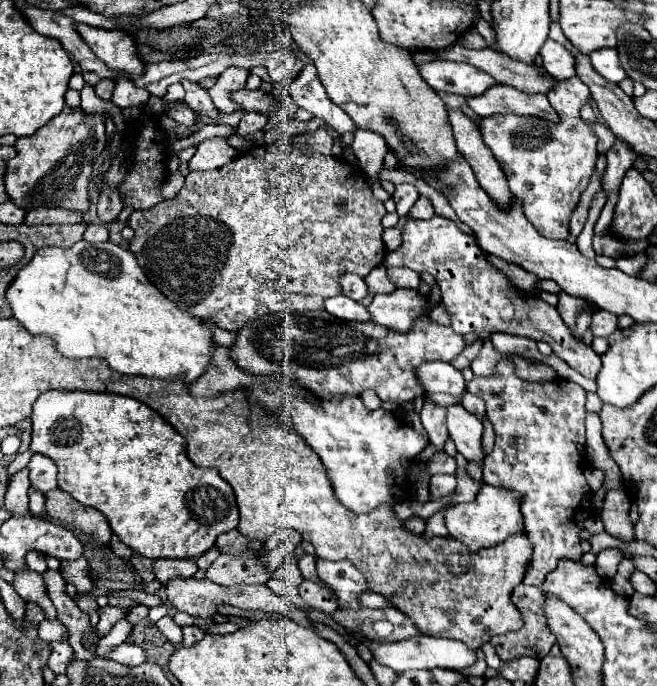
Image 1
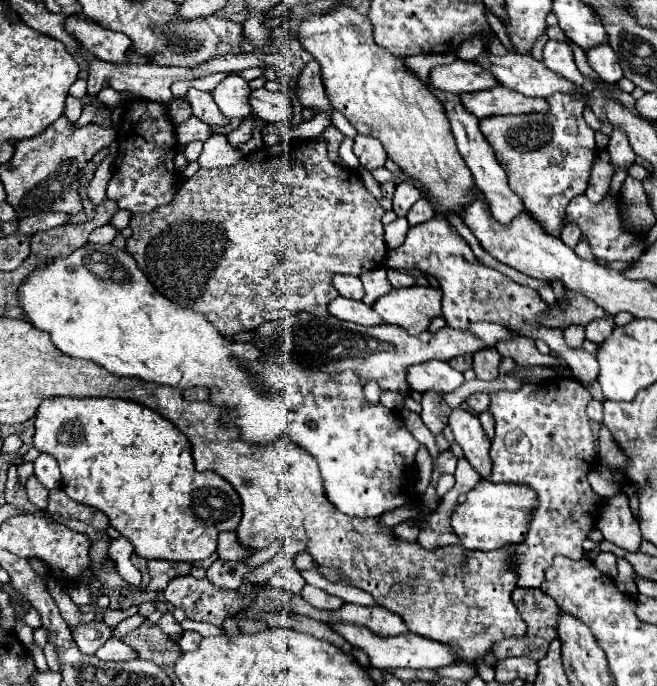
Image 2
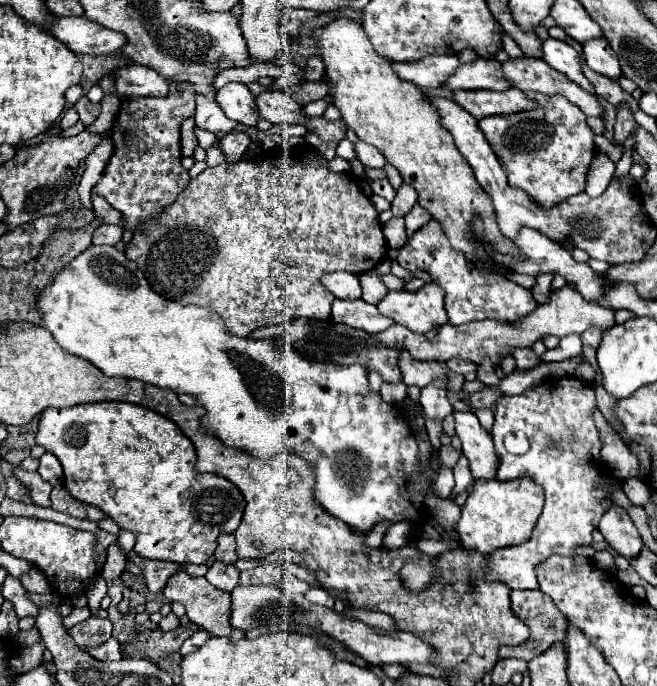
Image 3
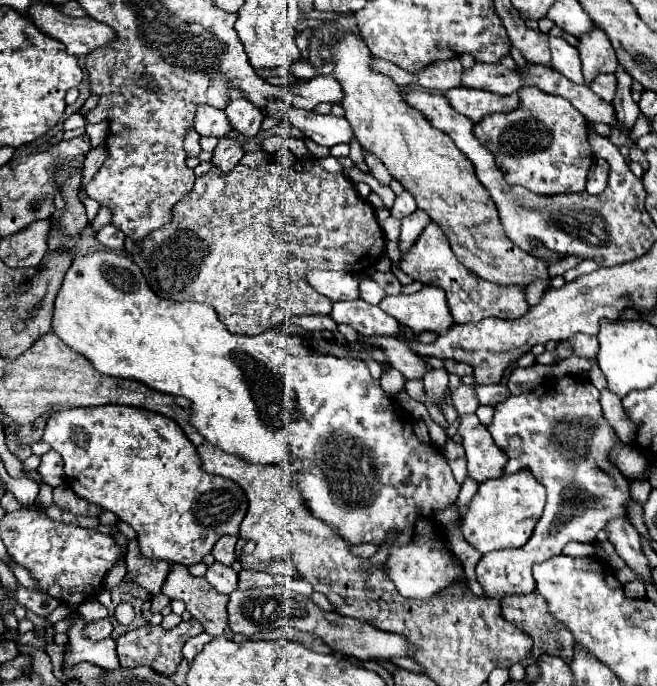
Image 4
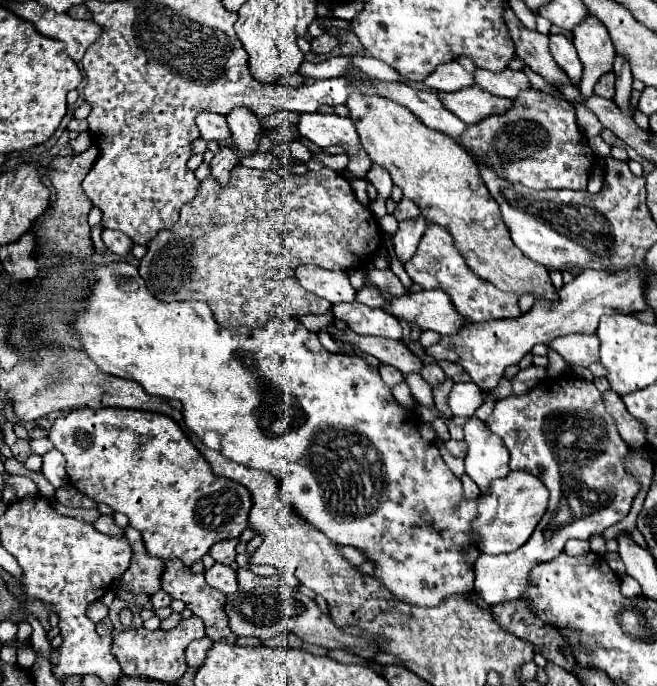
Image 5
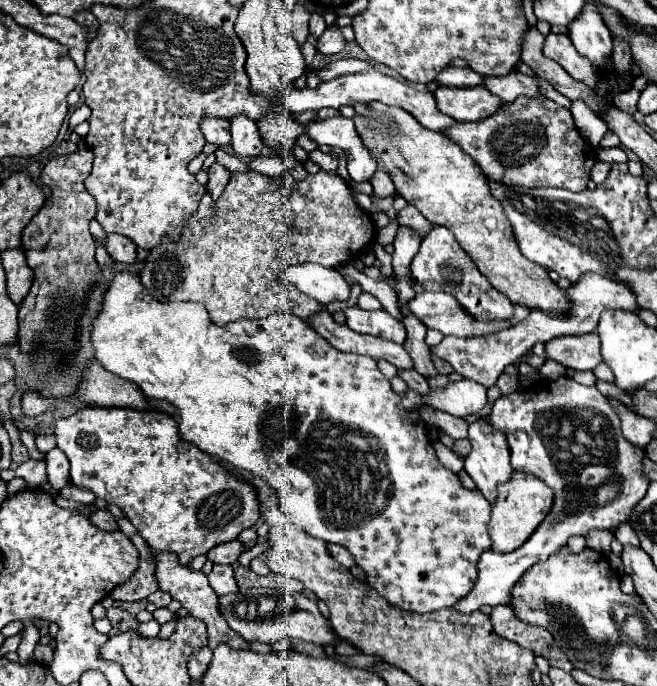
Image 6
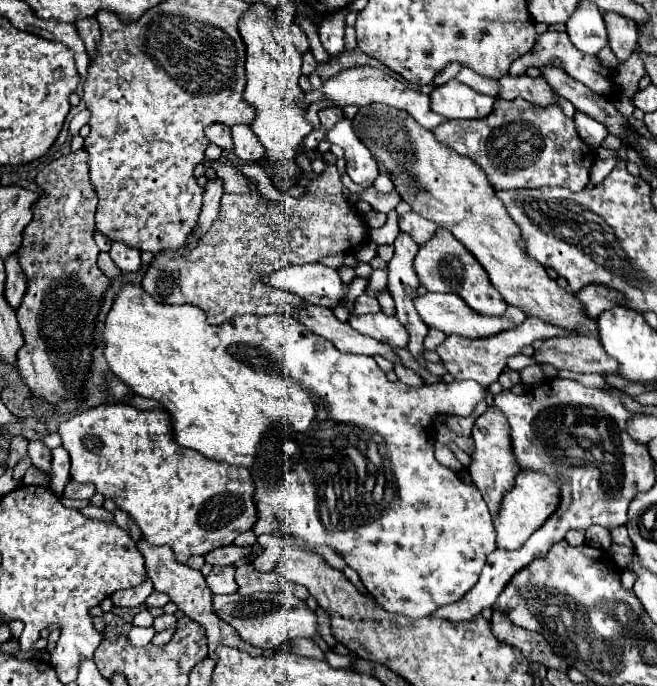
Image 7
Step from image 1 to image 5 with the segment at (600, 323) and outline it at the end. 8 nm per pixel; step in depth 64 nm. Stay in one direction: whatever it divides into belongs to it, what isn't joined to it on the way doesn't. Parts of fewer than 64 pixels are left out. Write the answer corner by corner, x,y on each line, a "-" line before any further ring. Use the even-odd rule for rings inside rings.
570,334
550,342
550,350
558,352
570,366
590,366
598,362
596,334

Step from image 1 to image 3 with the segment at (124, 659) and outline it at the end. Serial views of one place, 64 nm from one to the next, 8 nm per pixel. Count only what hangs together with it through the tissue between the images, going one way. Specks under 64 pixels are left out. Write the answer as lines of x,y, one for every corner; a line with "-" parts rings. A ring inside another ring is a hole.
110,638
108,642
104,642
98,648
82,648
86,654
90,654
96,660
104,660
104,662
116,662
122,660
122,650
120,650
120,642
116,638

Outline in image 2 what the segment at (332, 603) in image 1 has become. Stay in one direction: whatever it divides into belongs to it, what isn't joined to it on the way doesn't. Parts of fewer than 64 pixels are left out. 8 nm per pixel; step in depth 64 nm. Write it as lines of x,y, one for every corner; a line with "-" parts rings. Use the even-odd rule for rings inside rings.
310,584
304,586
304,590
300,592
300,596
302,596
306,602
310,602
312,606
320,608
320,610
338,610
338,608
344,604
340,598
330,596
328,592
324,592
324,590
320,590
320,588
314,588
314,586
310,586

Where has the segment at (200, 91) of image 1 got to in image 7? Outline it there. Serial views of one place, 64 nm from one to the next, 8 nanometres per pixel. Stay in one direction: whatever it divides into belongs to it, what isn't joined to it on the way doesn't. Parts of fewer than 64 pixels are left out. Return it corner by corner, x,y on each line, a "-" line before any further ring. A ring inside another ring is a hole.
212,124
212,126
208,126
208,128
206,128
206,138
208,138
212,144
220,146
222,150
232,150
232,146
234,146
230,128
224,126
224,124

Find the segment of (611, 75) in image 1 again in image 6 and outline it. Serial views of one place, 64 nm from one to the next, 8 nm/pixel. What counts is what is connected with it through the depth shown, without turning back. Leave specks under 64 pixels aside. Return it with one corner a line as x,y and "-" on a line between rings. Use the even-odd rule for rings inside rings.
586,2
576,22
568,24
568,36
576,50
586,56
594,68
604,68
604,62
612,54
612,34
592,2

